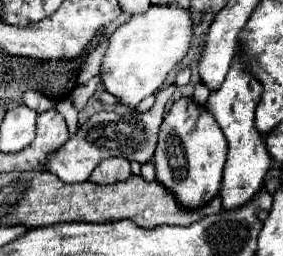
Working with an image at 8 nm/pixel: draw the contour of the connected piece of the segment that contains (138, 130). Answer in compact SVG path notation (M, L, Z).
M171 84L171 86L159 90L159 96L157 96L153 108L143 114L139 114L135 110L127 110L127 112L103 110L103 112L93 114L85 124L79 126L77 134L73 134L61 148L57 148L53 154L47 156L45 170L57 174L63 182L85 182L91 176L93 168L101 160L111 158L111 156L121 156L131 162L137 160L141 164L149 162L153 158L153 152L157 146L157 132L163 122L163 108L171 100L176 88L175 84Z

